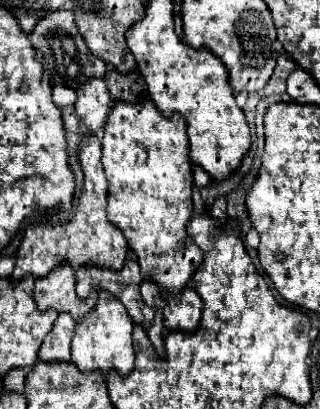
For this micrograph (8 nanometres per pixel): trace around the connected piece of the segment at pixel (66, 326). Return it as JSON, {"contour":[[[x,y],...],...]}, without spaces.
{"contour":[[[58,316],[50,336],[42,342],[38,358],[42,362],[70,362],[70,342],[74,336],[74,320],[70,316]]]}

